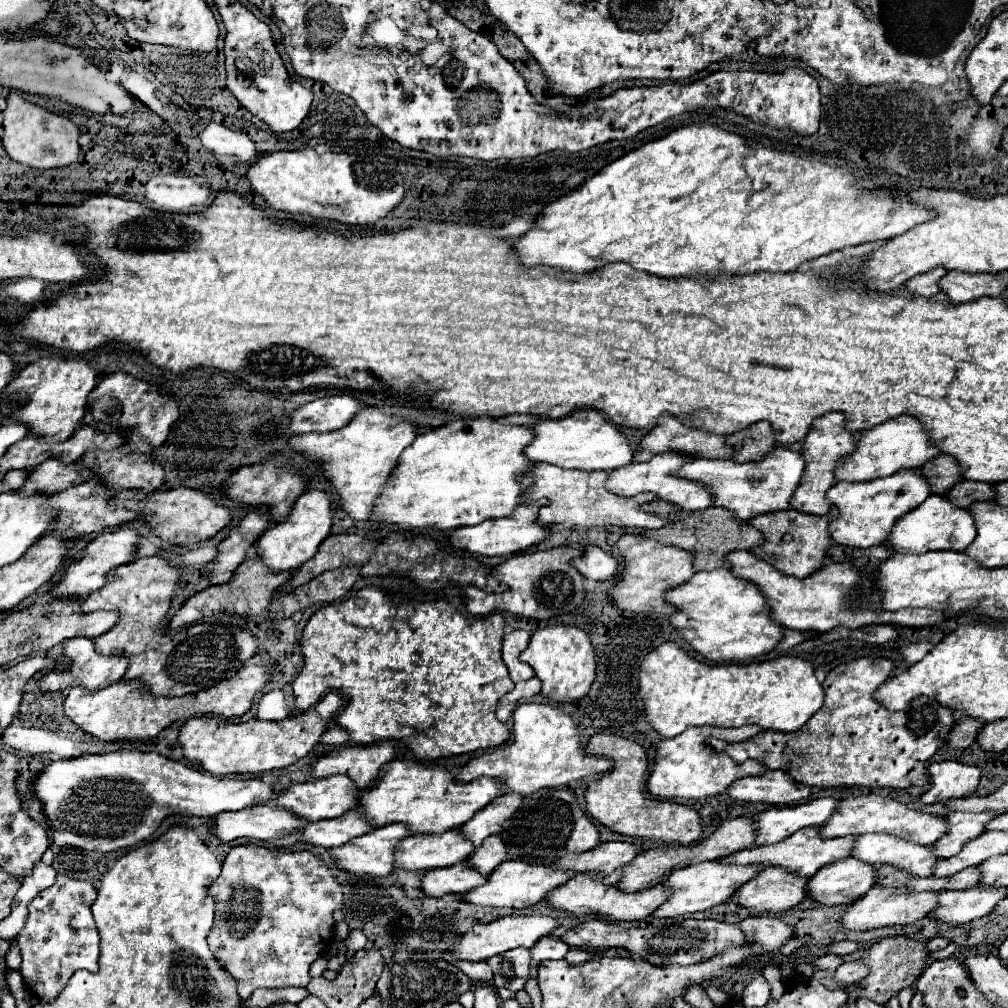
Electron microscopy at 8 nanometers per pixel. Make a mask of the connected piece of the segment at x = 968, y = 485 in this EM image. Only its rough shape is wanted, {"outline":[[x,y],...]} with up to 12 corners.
{"outline":[[961,480],[945,496],[959,508],[995,500],[995,484]]}

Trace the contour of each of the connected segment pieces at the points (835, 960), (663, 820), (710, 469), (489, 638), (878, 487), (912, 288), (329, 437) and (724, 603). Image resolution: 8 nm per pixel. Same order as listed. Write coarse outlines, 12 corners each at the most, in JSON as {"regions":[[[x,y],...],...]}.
{"regions":[[[825,954],[815,960],[817,970],[835,970],[843,956]],[[597,732],[585,752],[615,762],[591,782],[587,812],[659,844],[701,838],[693,806],[645,788],[647,752]],[[777,446],[761,462],[693,458],[715,506],[749,522],[787,510],[803,456]],[[321,606],[295,706],[418,760],[499,746],[501,614]],[[899,470],[837,482],[829,524],[837,544],[885,544],[895,522],[925,502],[929,480]],[[941,266],[907,282],[911,294],[935,296],[947,270]],[[365,408],[289,442],[369,520],[417,426]],[[729,566],[695,572],[665,598],[703,658],[773,652],[783,626]]]}

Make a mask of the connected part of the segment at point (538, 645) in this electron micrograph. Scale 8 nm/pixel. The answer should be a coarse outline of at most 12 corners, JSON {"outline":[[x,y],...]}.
{"outline":[[579,626],[535,630],[521,660],[553,702],[581,700],[595,680]]}

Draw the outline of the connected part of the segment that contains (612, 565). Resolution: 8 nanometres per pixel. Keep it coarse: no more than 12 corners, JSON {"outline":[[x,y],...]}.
{"outline":[[587,546],[573,566],[591,580],[619,574],[619,562],[597,546]]}

